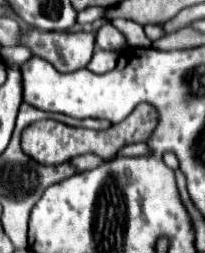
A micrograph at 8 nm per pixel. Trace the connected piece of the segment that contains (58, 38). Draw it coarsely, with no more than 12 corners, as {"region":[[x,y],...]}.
{"region":[[23,33],[21,45],[61,73],[87,67],[93,33]]}

